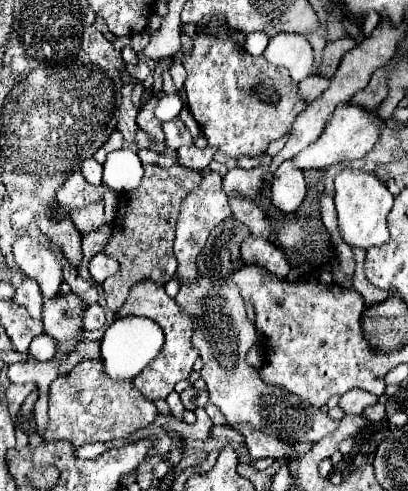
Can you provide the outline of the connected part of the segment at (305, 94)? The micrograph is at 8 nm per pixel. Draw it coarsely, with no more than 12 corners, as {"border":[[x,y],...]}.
{"border":[[312,74],[300,82],[300,96],[314,100],[328,88],[330,78]]}

